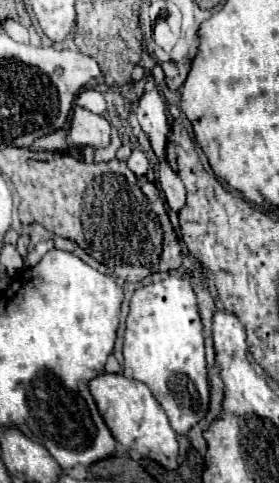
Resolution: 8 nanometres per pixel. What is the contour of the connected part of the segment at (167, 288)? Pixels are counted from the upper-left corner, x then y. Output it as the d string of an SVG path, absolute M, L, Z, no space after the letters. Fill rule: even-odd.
M166 276L158 282L138 288L130 298L130 312L126 318L124 332L124 376L144 382L156 400L162 404L170 418L170 426L176 434L188 434L188 430L204 418L208 406L208 378L206 378L206 358L202 340L202 320L198 316L196 294L184 278Z

